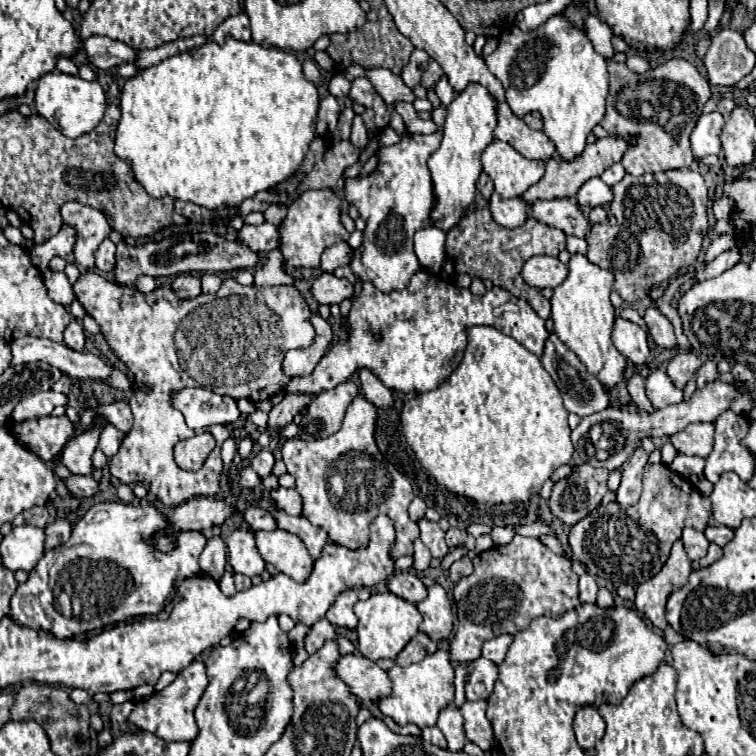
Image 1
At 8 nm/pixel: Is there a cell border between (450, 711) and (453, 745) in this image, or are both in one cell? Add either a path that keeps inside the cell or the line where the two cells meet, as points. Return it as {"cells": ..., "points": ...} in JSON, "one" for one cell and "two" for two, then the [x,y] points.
{"cells":"one","points":[[446,730]]}

